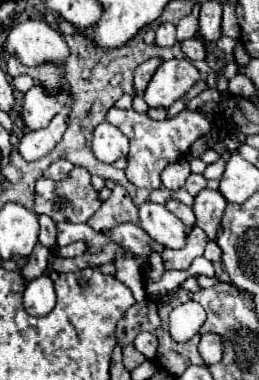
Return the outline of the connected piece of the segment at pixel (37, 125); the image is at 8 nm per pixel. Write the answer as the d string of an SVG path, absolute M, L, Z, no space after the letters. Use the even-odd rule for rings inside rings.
M34 86L24 94L22 102L22 118L24 118L24 132L34 132L46 128L46 124L56 116L64 106L68 106L70 92L62 90L56 96L50 96L42 86Z

